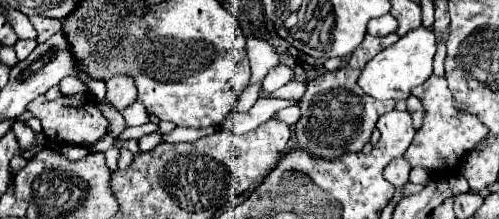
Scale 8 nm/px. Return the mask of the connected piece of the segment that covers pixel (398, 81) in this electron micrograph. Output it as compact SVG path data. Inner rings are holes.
M414 29L400 37L392 47L380 51L374 59L366 63L366 67L360 71L358 85L364 89L366 95L378 99L378 101L400 101L408 99L410 91L418 85L422 85L432 75L432 59L436 53L436 39L434 33L428 29Z

